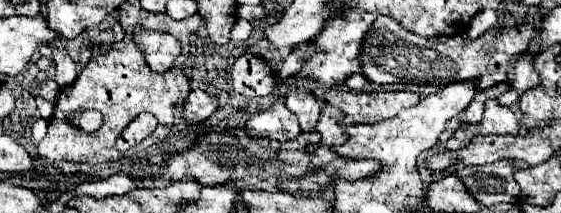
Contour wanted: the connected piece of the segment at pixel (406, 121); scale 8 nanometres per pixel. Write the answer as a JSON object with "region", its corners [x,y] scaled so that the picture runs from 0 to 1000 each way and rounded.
{"region":[[[847,366],[832,385],[797,394],[786,432],[754,460],[743,498],[715,516],[704,554],[672,573],[672,582],[629,582],[619,592],[622,667],[601,685],[597,714],[615,742],[661,742],[679,751],[683,789],[697,798],[743,798],[743,742],[750,714],[772,695],[783,657],[783,629],[793,610],[793,573],[815,545],[847,451]]]}

